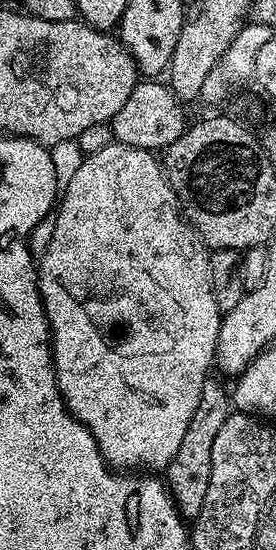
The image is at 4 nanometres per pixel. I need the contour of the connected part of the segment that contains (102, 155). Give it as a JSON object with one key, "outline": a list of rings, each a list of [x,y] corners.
{"outline":[[[119,143],[107,145],[102,147],[102,151],[85,156],[69,185],[62,189],[62,196],[54,213],[53,227],[54,235],[50,238],[49,246],[38,257],[38,280],[40,302],[44,304],[48,328],[52,330],[52,370],[56,372],[60,397],[68,410],[88,426],[98,443],[100,453],[111,468],[117,471],[136,471],[139,470],[139,465],[145,465],[148,468],[145,470],[148,471],[167,470],[174,455],[178,455],[178,447],[186,435],[186,427],[190,427],[190,418],[202,399],[202,387],[210,377],[208,368],[211,370],[216,360],[216,340],[222,314],[212,290],[209,250],[186,220],[178,194],[164,172],[161,158],[151,149],[139,149]]]}

